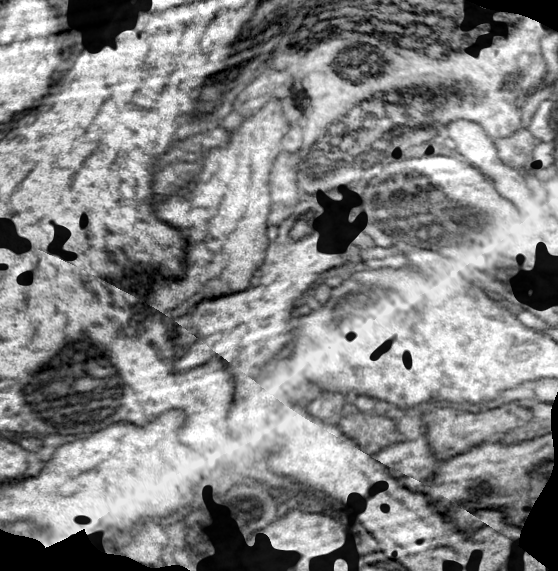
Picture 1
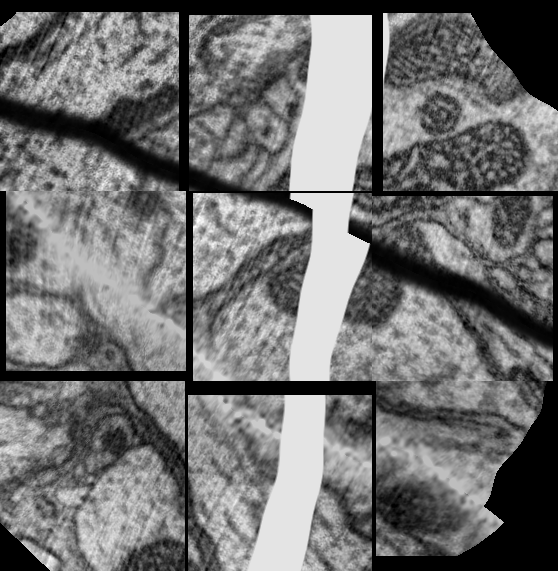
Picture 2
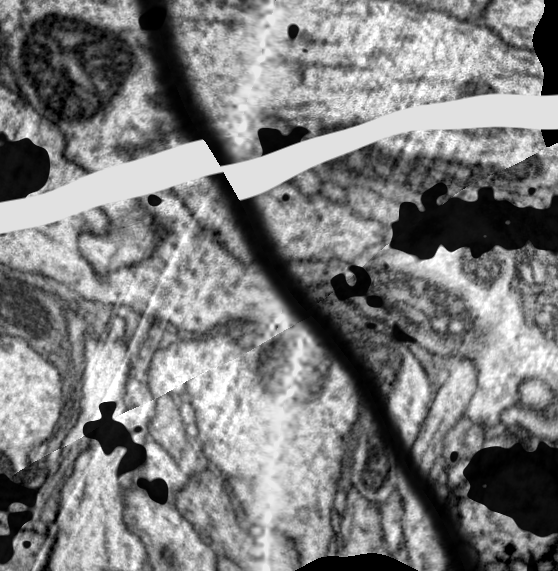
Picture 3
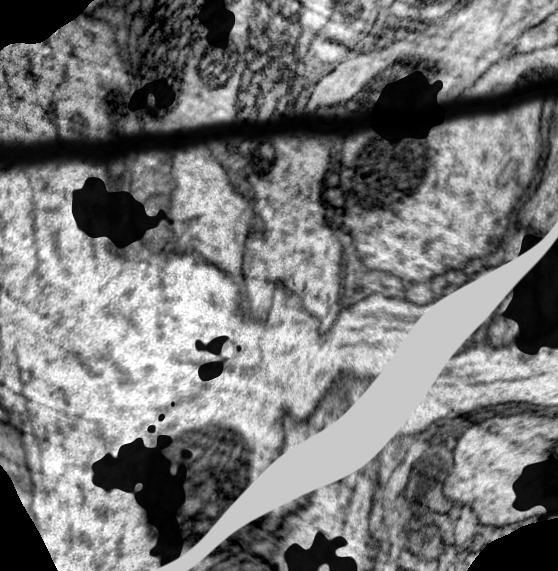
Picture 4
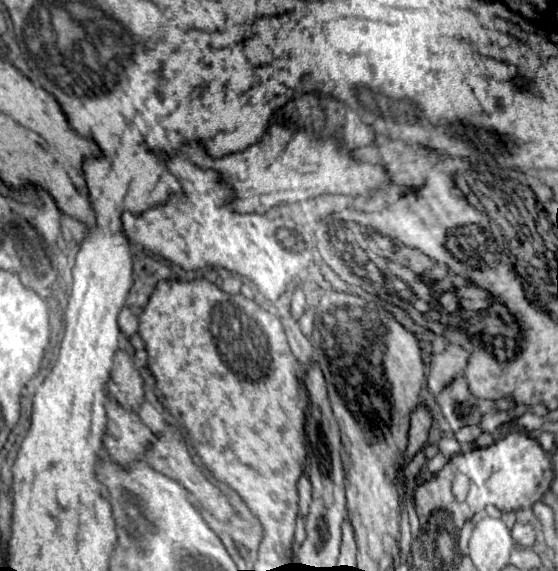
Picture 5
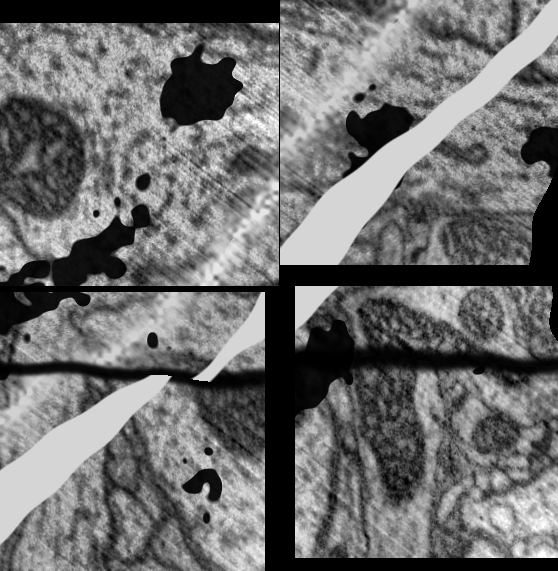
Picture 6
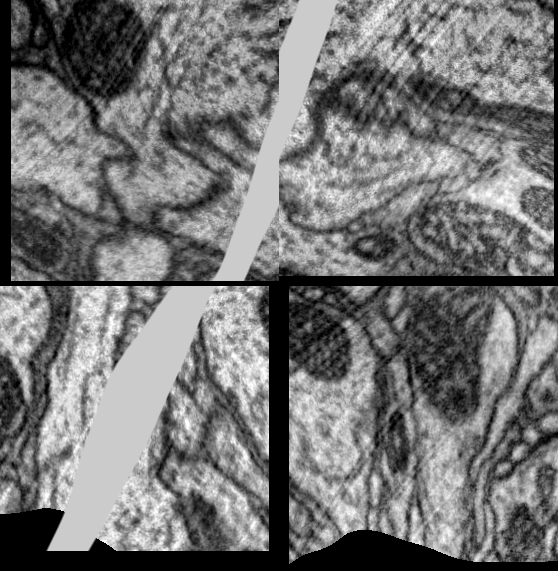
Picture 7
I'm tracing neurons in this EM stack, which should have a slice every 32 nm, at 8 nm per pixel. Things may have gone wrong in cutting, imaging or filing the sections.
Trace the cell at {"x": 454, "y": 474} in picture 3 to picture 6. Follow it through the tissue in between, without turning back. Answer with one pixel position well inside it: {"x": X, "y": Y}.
{"x": 521, "y": 461}

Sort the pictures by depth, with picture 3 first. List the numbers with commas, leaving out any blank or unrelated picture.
3, 1, 7, 5, 4, 6, 2

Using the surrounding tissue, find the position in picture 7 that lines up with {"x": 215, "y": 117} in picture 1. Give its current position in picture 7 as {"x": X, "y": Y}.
{"x": 436, "y": 111}

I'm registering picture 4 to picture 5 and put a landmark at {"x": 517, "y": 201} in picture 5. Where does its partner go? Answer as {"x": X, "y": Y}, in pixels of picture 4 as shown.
{"x": 160, "y": 45}

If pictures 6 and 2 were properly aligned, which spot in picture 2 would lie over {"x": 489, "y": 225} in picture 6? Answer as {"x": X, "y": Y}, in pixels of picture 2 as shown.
{"x": 413, "y": 38}

